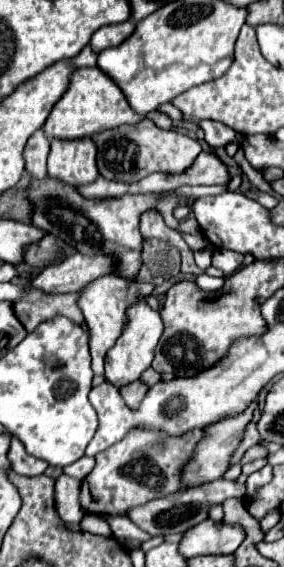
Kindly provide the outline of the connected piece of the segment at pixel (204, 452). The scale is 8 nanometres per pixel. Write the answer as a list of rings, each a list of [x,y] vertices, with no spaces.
[[[251,404],[245,414],[207,428],[207,436],[201,440],[201,444],[197,444],[193,460],[185,466],[183,480],[189,486],[199,486],[223,476],[223,472],[229,468],[229,456],[233,448],[237,448],[237,440],[241,440],[245,424],[251,420],[253,408],[255,404]]]

